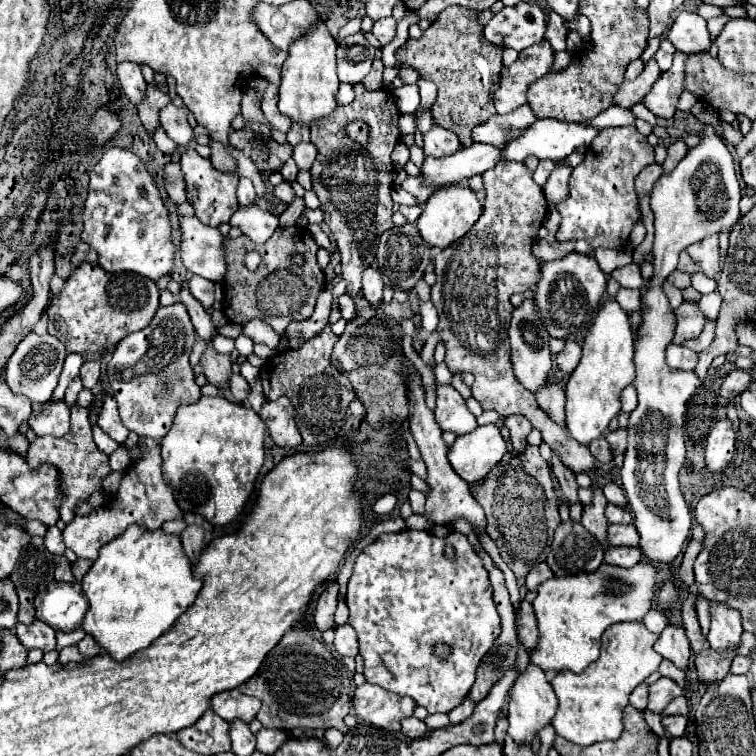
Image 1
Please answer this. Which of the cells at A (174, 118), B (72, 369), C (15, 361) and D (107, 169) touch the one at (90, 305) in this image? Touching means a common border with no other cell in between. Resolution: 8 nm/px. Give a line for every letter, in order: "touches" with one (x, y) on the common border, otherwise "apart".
A: apart
B: touches (77, 353)
C: touches (60, 341)
D: touches (125, 271)

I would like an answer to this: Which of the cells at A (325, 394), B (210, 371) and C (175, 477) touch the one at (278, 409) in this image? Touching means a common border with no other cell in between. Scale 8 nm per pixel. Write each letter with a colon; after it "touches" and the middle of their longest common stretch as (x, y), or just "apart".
A: touches (294, 413)
B: apart
C: touches (263, 422)

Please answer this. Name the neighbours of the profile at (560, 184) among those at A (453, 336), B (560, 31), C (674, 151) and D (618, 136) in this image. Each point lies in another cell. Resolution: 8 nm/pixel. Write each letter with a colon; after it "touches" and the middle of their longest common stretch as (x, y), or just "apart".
A: touches (545, 198)
B: apart
C: apart
D: touches (568, 188)

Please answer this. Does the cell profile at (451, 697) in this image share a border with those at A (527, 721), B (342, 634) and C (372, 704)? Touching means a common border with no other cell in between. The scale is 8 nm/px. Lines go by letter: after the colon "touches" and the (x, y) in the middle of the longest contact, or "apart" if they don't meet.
A: apart
B: touches (356, 635)
C: touches (392, 691)

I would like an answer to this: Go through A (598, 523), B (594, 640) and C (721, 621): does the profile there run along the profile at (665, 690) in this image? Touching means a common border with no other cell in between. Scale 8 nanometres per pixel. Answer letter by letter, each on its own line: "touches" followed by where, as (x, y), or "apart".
A: apart
B: apart
C: apart

